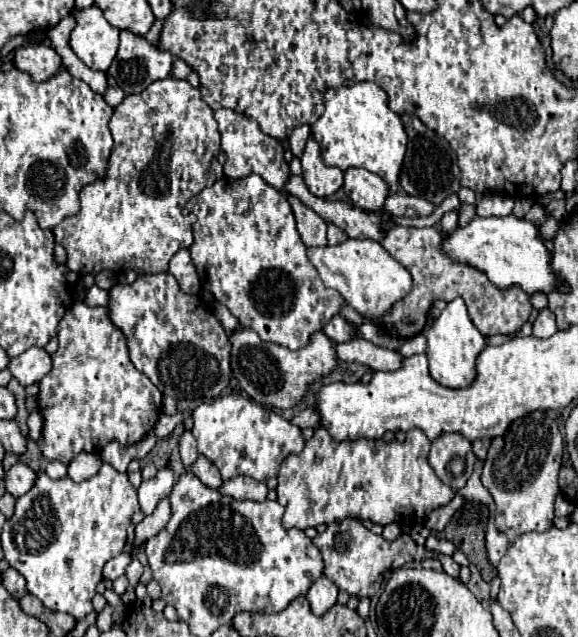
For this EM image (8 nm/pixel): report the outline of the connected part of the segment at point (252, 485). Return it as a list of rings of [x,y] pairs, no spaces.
[[[238,476],[238,478],[232,478],[230,482],[222,482],[218,492],[224,494],[224,496],[232,496],[234,500],[264,502],[268,488],[266,488],[264,482],[258,482],[258,480],[246,478],[246,476]]]

